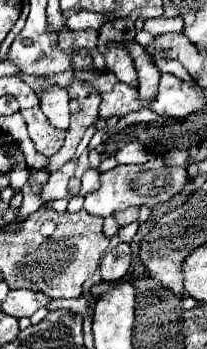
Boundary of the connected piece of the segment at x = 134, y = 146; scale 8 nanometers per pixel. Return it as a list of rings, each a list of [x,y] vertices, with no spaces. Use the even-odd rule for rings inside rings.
[[[126,143],[122,149],[116,151],[118,163],[146,163],[150,159],[150,153],[140,143]]]

